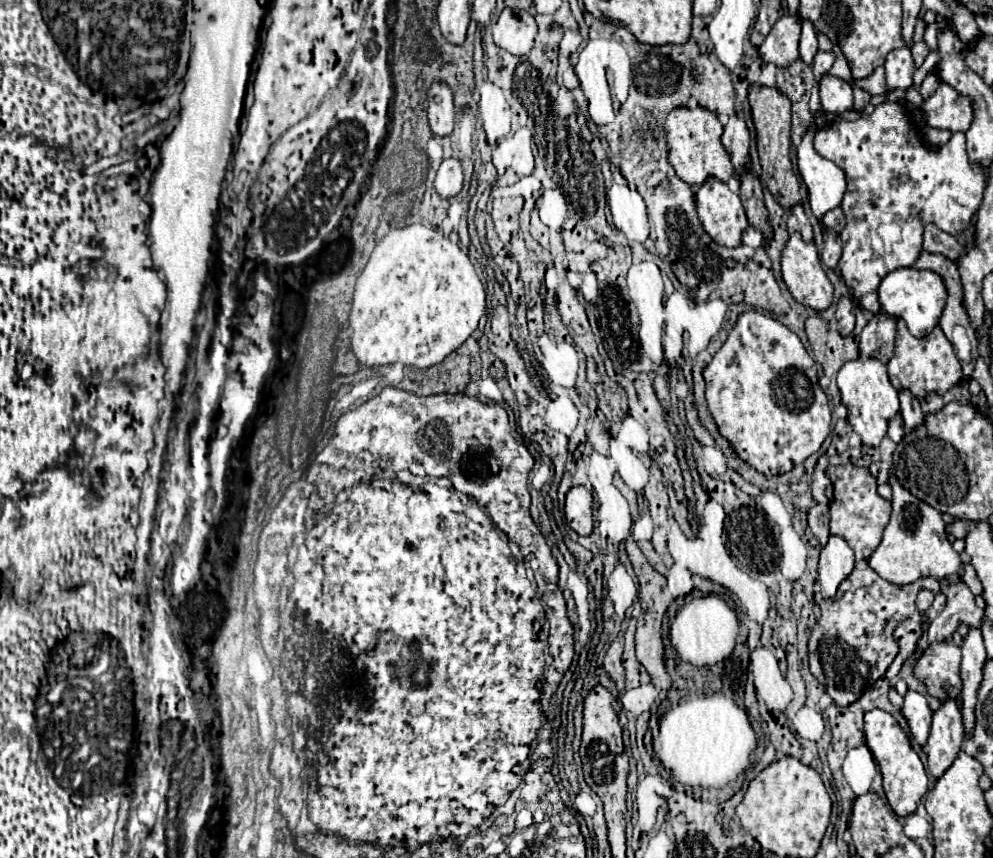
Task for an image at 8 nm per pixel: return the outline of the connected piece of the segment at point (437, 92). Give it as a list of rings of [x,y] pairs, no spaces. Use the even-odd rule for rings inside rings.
[[[434,83],[428,91],[428,119],[436,137],[448,137],[454,129],[452,91],[446,83]]]

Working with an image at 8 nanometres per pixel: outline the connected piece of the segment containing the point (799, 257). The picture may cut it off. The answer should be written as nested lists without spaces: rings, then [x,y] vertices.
[[[792,233],[784,251],[782,251],[782,279],[786,283],[786,287],[790,289],[792,297],[802,303],[802,305],[808,305],[816,311],[822,311],[822,309],[828,309],[830,303],[832,303],[832,283],[830,279],[826,277],[822,265],[820,265],[820,259],[818,259],[818,253],[816,253],[816,245],[814,243],[806,243],[800,233]]]

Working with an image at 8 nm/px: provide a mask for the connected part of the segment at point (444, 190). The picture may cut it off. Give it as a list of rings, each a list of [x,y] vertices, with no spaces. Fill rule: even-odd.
[[[444,159],[436,171],[434,189],[442,199],[450,199],[462,191],[462,165],[456,159]]]

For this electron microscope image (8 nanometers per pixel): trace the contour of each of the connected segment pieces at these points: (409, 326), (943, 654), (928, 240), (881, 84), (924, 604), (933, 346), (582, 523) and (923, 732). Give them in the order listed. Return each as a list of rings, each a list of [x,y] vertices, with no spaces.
[[[426,225],[392,229],[376,245],[356,283],[350,311],[352,351],[366,367],[400,361],[426,369],[458,349],[476,331],[484,311],[484,287],[456,243]]]
[[[936,643],[932,647],[924,647],[914,673],[920,681],[924,681],[932,697],[938,697],[942,701],[946,697],[944,683],[948,683],[950,695],[960,703],[960,659],[960,649],[954,643]]]
[[[926,225],[926,229],[924,229],[924,251],[926,253],[940,253],[940,255],[948,257],[950,261],[956,261],[962,255],[964,247],[956,241],[956,237],[944,233],[936,225]]]
[[[878,67],[870,77],[860,79],[860,81],[854,81],[854,85],[856,87],[862,87],[870,95],[884,95],[888,91],[886,89],[886,77],[884,77],[884,69],[882,67]]]
[[[922,589],[922,591],[918,593],[918,599],[916,599],[916,607],[918,607],[918,611],[924,615],[924,613],[932,607],[932,601],[934,601],[934,593]]]
[[[903,319],[896,322],[896,343],[894,343],[894,357],[888,361],[888,375],[896,389],[910,389],[918,399],[926,393],[934,391],[944,395],[952,385],[962,381],[962,367],[952,349],[952,343],[944,337],[942,329],[936,327],[930,335],[918,339],[910,335]]]
[[[572,487],[566,495],[564,515],[566,523],[578,535],[590,535],[594,529],[594,507],[592,507],[592,493],[584,487]]]
[[[906,691],[904,695],[904,705],[902,705],[902,715],[908,721],[908,727],[916,739],[916,743],[924,745],[928,739],[932,723],[932,711],[926,703],[926,697],[916,693],[916,691]]]

